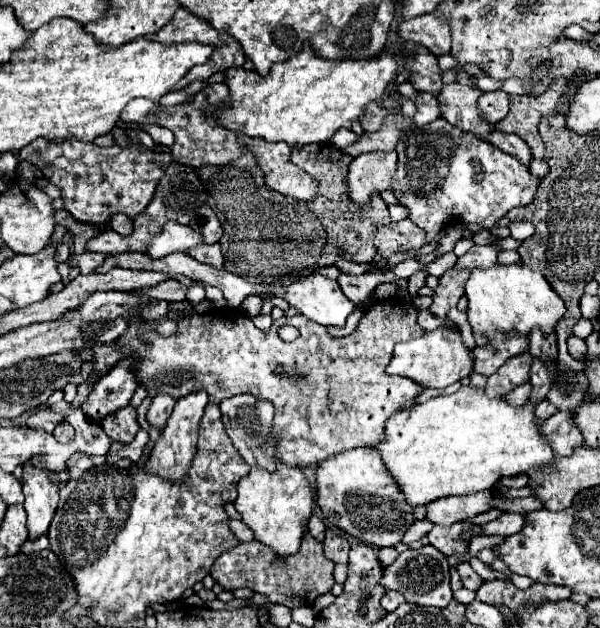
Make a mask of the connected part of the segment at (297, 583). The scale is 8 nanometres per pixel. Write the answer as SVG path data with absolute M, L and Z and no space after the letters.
M304 534L300 550L292 556L278 556L270 546L258 540L242 542L242 546L236 546L234 550L226 550L222 556L218 556L210 574L220 586L224 586L224 590L242 588L244 582L236 584L234 580L246 580L246 588L264 594L266 598L270 598L270 602L296 608L296 606L312 606L312 602L318 596L332 590L334 586L332 570L334 570L334 562L324 556L322 542L312 538L312 534Z

